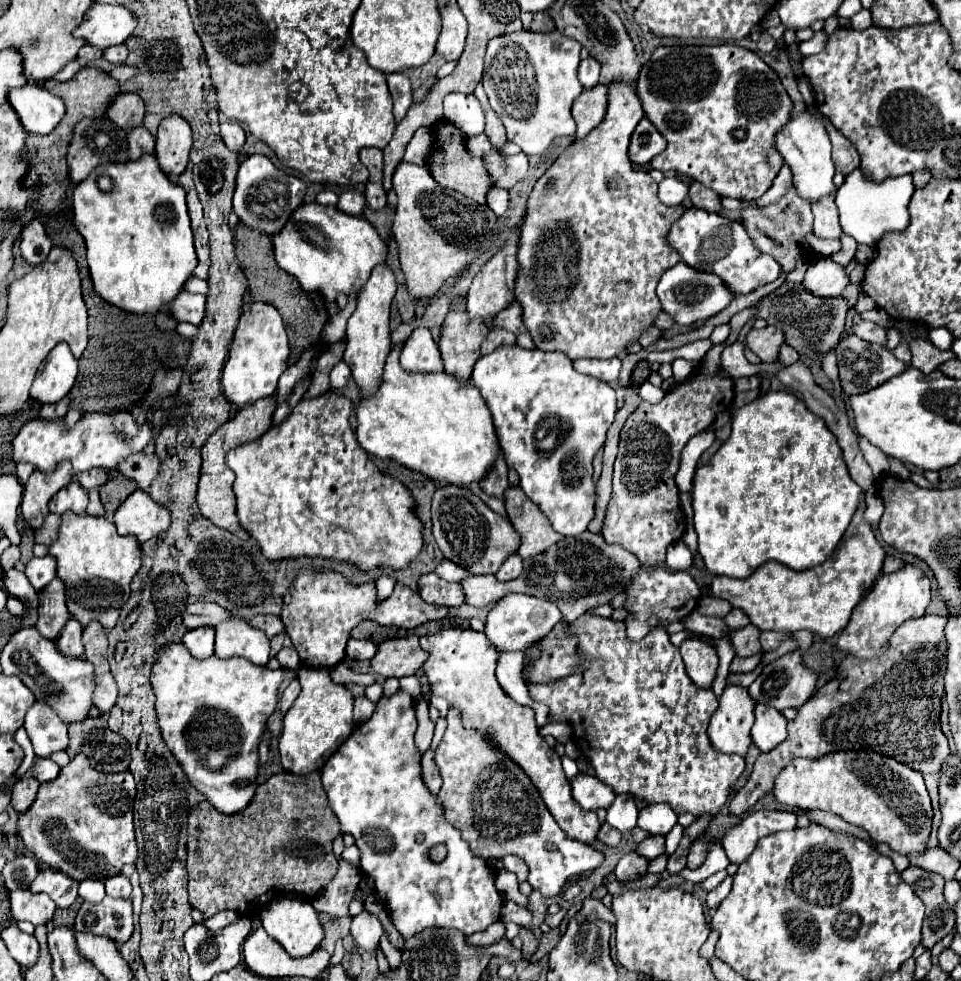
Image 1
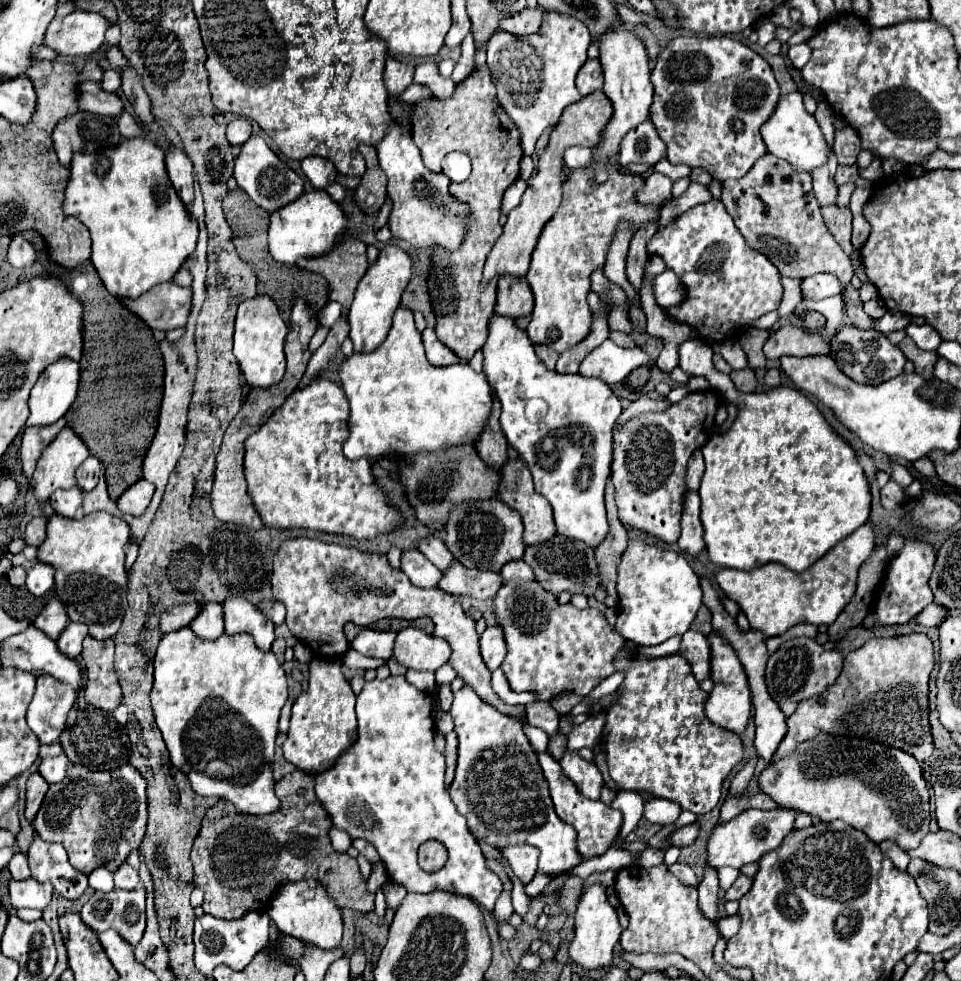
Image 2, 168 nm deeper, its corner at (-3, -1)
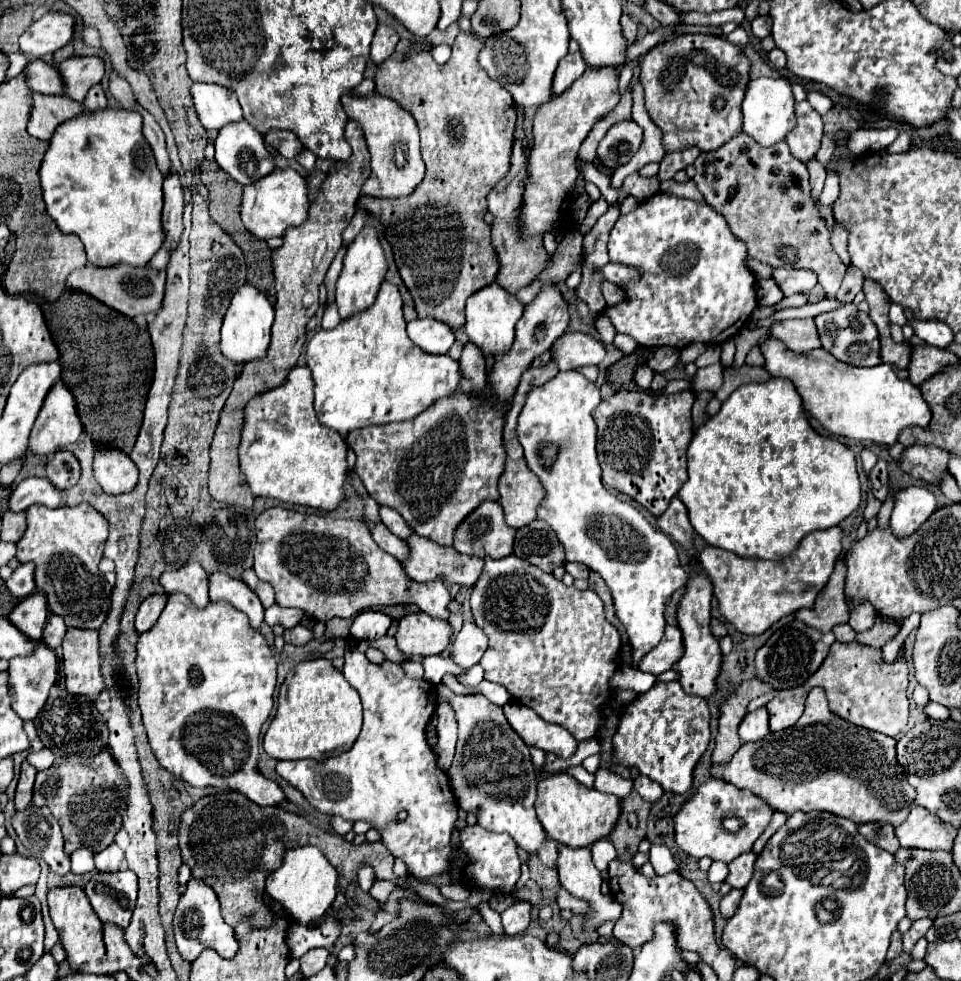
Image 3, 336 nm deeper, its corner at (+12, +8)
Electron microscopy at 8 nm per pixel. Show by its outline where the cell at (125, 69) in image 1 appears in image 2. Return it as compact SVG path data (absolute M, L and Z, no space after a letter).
M106 70L104 78L102 78L102 86L108 92L116 92L122 86L122 76L118 70Z

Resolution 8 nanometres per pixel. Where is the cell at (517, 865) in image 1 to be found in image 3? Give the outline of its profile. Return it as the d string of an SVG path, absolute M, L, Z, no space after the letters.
M467 825L459 831L463 853L467 855L463 867L463 885L471 885L471 889L499 889L501 893L513 893L515 885L521 877L521 861L517 857L517 843L507 833L491 833L479 825Z

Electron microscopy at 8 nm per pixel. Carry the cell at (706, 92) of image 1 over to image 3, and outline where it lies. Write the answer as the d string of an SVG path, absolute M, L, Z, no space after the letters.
M677 35L655 45L641 59L641 83L645 87L645 109L655 125L663 131L665 151L677 151L697 145L701 151L713 151L729 137L741 131L741 101L749 83L751 61L725 37L713 35Z

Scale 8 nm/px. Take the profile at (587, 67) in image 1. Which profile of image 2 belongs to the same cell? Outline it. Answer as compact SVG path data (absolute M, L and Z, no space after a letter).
M586 60L584 62L584 66L578 72L576 86L578 86L582 96L586 96L586 94L590 94L594 90L600 90L600 86L602 86L602 66L600 66L600 60Z

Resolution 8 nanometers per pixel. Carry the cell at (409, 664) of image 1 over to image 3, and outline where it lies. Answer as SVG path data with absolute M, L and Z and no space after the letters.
M419 611L405 615L399 621L395 639L397 647L407 655L441 655L447 649L451 635L453 627L449 621Z

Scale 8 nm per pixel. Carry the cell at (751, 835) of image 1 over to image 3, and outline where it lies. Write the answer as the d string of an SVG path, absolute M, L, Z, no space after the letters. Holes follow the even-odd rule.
M709 779L703 783L697 793L677 811L675 815L675 843L689 853L691 857L711 857L713 861L725 861L731 863L741 853L751 851L757 837L765 831L765 827L771 821L773 811L769 805L763 805L763 801L757 801L751 793L741 793L739 789L733 789L733 785L725 785L725 781ZM727 817L737 817L743 821L741 829L731 833L721 827L721 821Z

